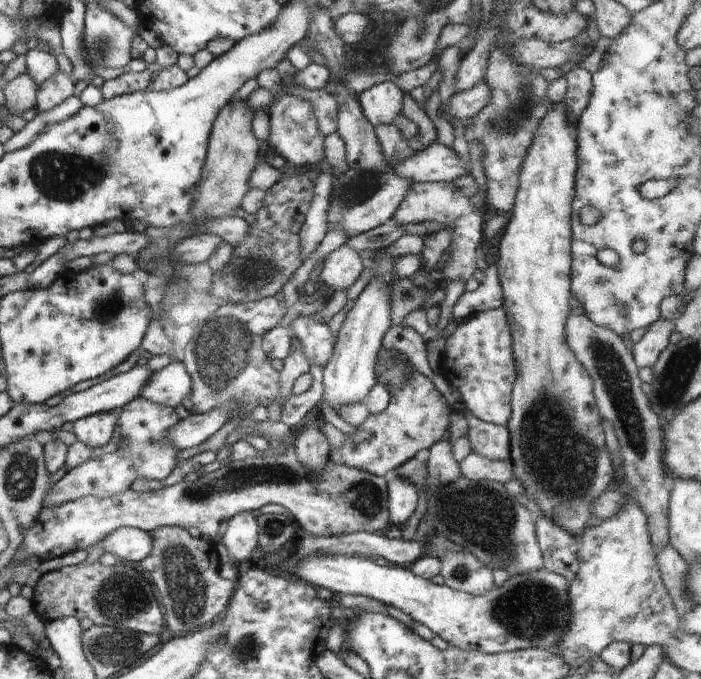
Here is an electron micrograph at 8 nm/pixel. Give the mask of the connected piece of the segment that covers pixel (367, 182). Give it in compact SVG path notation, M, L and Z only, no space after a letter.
M350 166L338 176L334 176L330 200L328 203L328 228L340 228L348 238L368 232L380 224L392 223L394 213L410 188L411 181L399 177L393 170L388 169L377 173L363 171Z

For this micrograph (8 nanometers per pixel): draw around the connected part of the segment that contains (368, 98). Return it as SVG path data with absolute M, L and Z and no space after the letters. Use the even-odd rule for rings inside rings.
M390 81L359 93L358 102L373 127L395 123L402 117L404 92Z

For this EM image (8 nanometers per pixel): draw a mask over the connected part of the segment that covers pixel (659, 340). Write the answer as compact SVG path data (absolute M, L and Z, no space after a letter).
M658 319L653 322L639 342L634 343L634 362L641 369L645 366L651 368L656 364L662 351L669 345L670 335L675 331L675 321L670 319Z

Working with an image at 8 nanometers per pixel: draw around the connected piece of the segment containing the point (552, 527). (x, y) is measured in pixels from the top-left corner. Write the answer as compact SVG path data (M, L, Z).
M536 514L535 527L543 554L543 568L563 576L570 582L579 569L579 542L549 518L539 514Z

